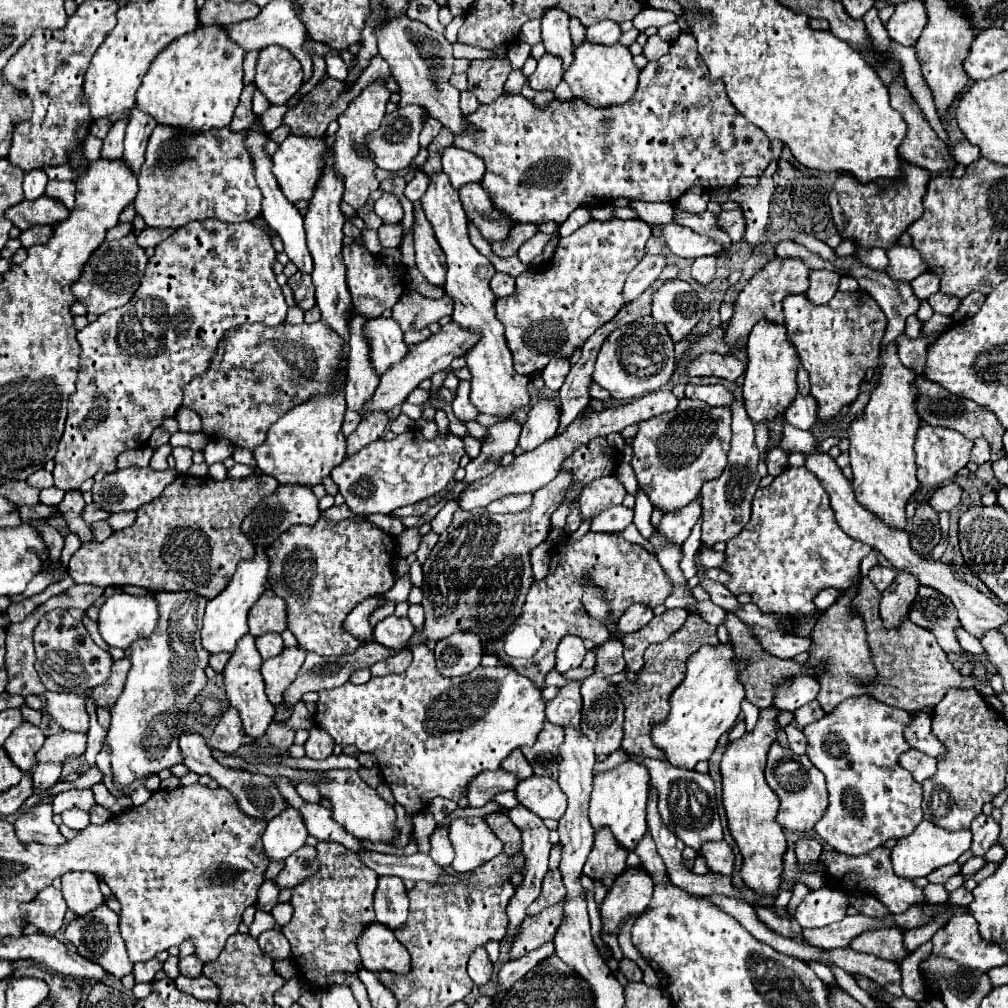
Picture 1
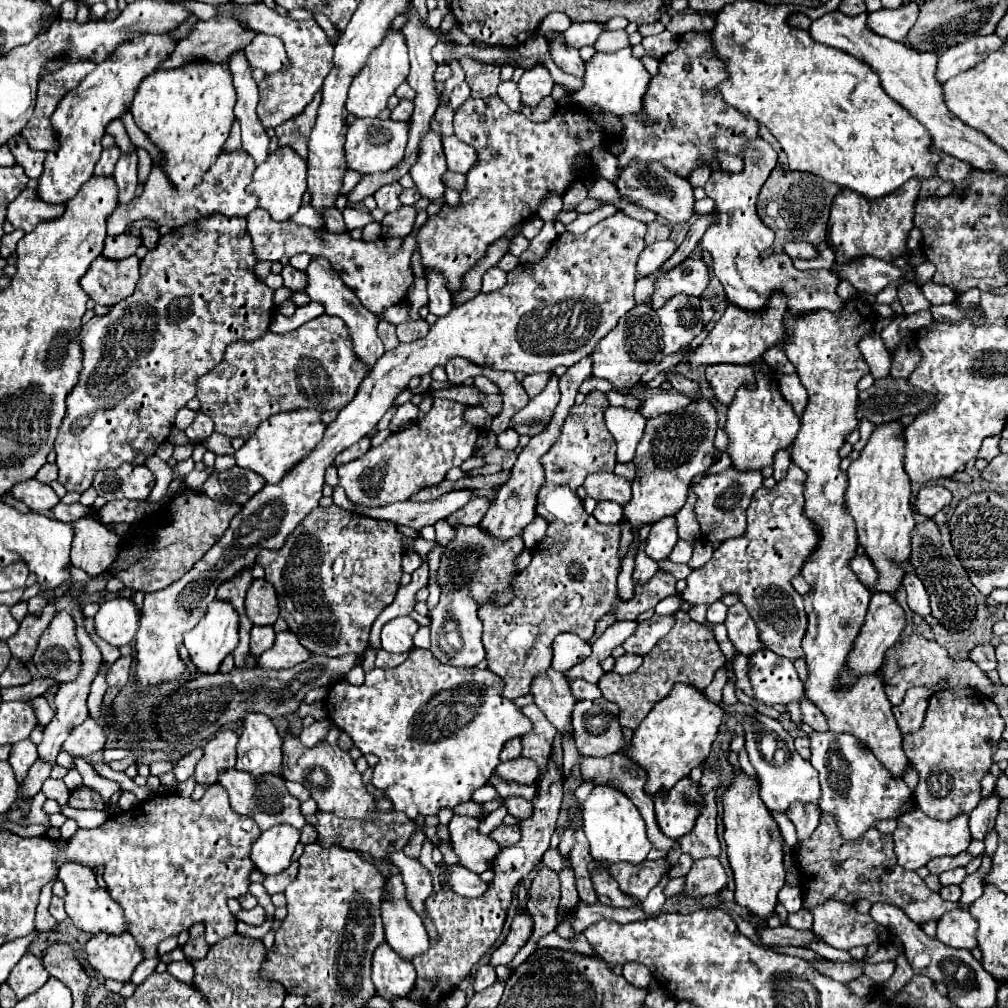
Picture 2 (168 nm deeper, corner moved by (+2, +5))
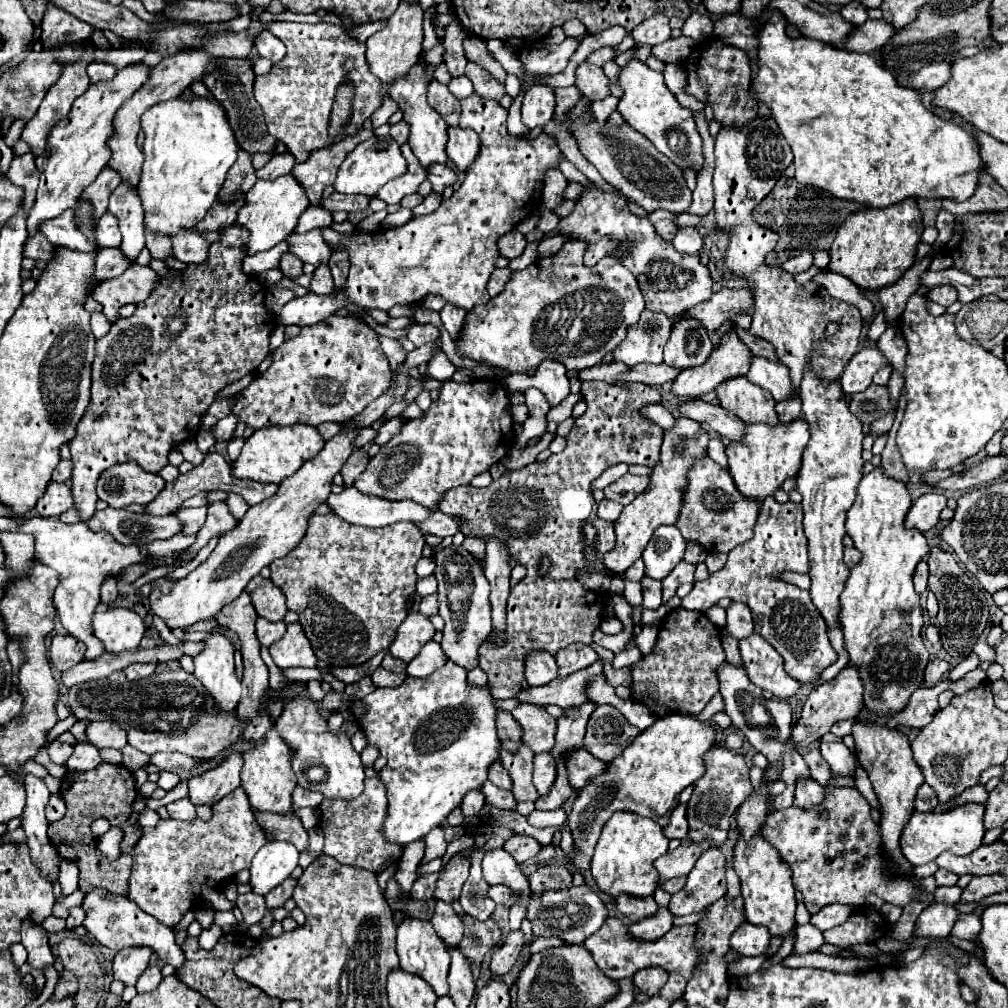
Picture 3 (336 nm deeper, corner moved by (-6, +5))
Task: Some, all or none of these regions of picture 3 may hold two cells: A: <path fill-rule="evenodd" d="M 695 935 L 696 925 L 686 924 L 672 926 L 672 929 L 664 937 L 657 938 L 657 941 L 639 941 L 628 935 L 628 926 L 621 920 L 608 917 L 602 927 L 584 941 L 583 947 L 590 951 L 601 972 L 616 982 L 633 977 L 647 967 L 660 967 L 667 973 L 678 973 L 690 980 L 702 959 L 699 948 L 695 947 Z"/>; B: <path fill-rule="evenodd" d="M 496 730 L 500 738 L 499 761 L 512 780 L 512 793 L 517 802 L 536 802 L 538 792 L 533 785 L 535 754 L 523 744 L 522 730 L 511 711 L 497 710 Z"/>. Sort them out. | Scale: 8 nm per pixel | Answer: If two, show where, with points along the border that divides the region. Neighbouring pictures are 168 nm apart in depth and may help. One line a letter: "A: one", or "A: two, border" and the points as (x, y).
A: one
B: two, border (522, 743), (513, 752), (501, 746)

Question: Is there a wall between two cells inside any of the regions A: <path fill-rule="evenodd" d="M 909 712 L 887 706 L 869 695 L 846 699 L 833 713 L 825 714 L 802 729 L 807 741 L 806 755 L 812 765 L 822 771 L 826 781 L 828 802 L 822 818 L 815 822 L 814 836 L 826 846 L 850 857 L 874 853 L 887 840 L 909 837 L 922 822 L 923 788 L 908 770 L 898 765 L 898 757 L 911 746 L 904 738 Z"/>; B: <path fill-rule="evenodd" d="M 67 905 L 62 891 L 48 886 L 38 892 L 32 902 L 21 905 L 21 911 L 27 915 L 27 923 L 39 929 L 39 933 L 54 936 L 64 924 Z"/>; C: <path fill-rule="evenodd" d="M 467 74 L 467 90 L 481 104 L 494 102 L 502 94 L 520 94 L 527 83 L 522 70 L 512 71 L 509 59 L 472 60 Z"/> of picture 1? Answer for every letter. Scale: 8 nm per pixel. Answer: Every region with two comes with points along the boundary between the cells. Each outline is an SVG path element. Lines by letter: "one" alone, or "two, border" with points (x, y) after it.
A: one
B: one
C: two, border (511, 70), (503, 83), (505, 93)

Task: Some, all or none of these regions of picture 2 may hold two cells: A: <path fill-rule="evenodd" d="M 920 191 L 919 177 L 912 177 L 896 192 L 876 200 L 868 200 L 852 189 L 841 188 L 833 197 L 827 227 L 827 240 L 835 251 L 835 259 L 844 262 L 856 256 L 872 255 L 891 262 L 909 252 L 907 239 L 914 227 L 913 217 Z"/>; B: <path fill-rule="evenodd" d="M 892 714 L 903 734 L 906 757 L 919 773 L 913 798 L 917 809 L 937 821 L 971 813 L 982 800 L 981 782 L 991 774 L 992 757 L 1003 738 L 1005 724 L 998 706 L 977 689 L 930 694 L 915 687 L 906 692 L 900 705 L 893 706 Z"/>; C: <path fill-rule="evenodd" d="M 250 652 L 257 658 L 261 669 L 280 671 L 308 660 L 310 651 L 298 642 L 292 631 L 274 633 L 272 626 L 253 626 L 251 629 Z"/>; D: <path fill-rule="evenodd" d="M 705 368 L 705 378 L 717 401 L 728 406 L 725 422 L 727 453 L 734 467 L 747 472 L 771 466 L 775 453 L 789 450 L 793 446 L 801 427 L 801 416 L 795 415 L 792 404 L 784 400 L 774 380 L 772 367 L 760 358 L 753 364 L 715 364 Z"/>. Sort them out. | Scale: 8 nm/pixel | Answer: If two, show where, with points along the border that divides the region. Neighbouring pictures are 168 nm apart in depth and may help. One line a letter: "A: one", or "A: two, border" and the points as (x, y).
A: one
B: two, border (931, 694), (927, 698), (923, 723), (914, 732), (903, 735)
C: two, border (275, 634), (273, 643), (257, 658)
D: two, border (753, 364), (753, 383), (751, 385), (742, 384), (734, 393), (729, 406)

